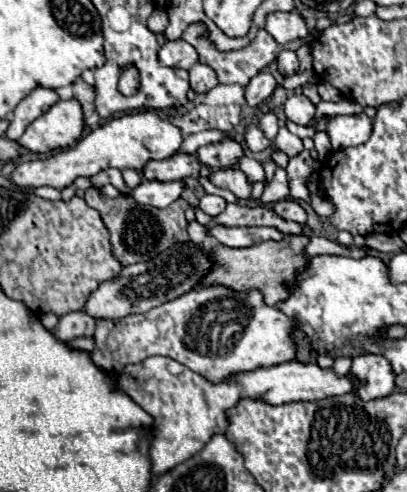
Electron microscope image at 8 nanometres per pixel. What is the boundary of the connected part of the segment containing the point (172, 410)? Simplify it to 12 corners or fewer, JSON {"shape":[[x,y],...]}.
{"shape":[[170,357],[118,375],[156,429],[156,475],[228,427],[240,397],[270,405],[362,381],[288,361],[216,385]]}

